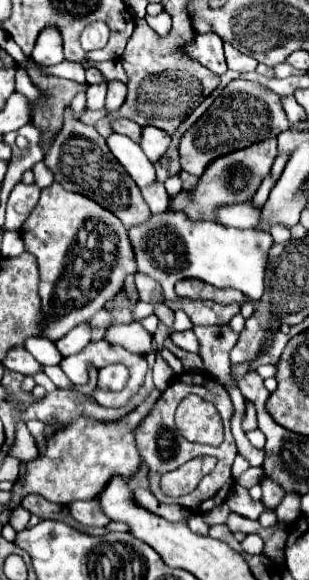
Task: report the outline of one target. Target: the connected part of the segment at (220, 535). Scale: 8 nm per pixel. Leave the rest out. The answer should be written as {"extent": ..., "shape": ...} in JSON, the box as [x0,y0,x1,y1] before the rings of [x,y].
{"extent":[209,525,243,551],"shape":[[[213,525],[211,529],[209,529],[209,535],[211,537],[215,537],[215,539],[219,539],[219,541],[225,541],[229,547],[233,547],[235,551],[243,551],[241,549],[241,545],[239,545],[239,541],[233,537],[233,533],[229,531],[229,527],[227,525]]]}

